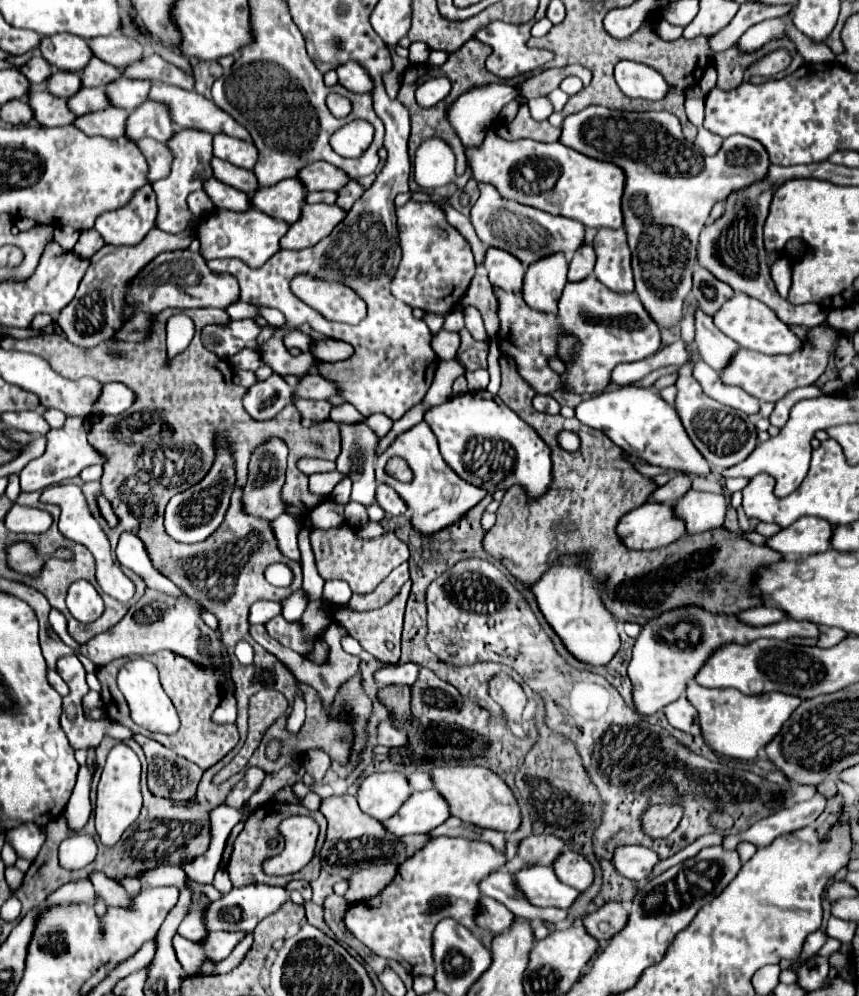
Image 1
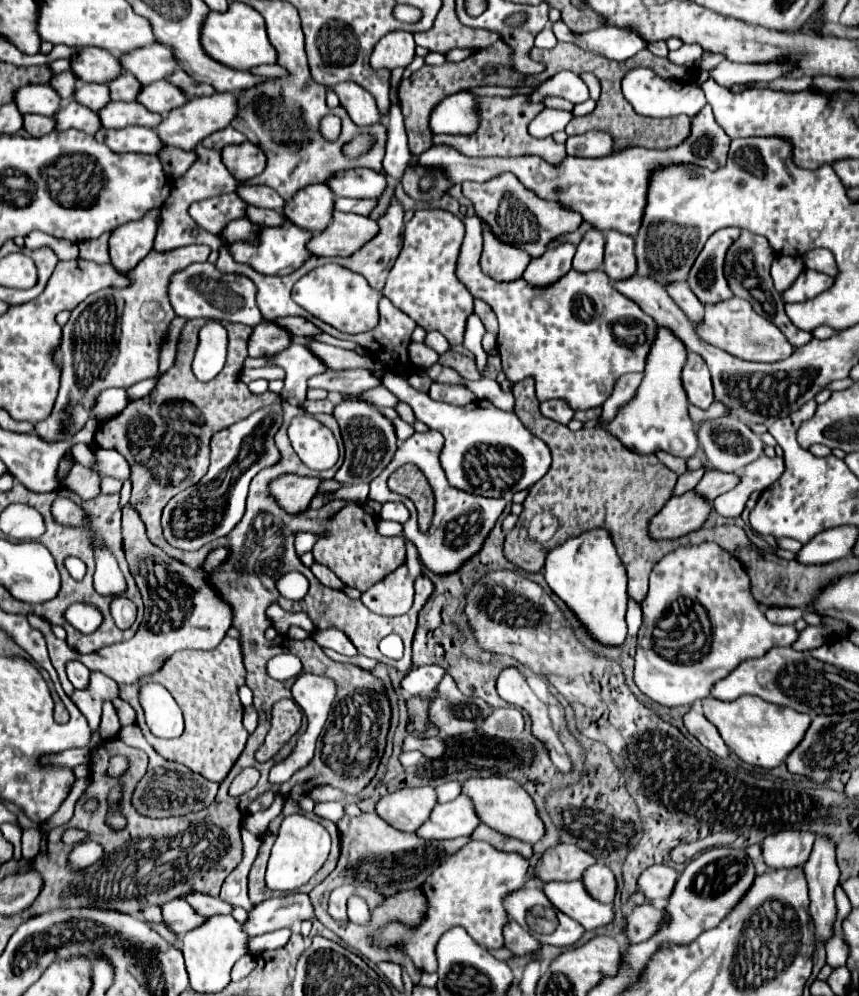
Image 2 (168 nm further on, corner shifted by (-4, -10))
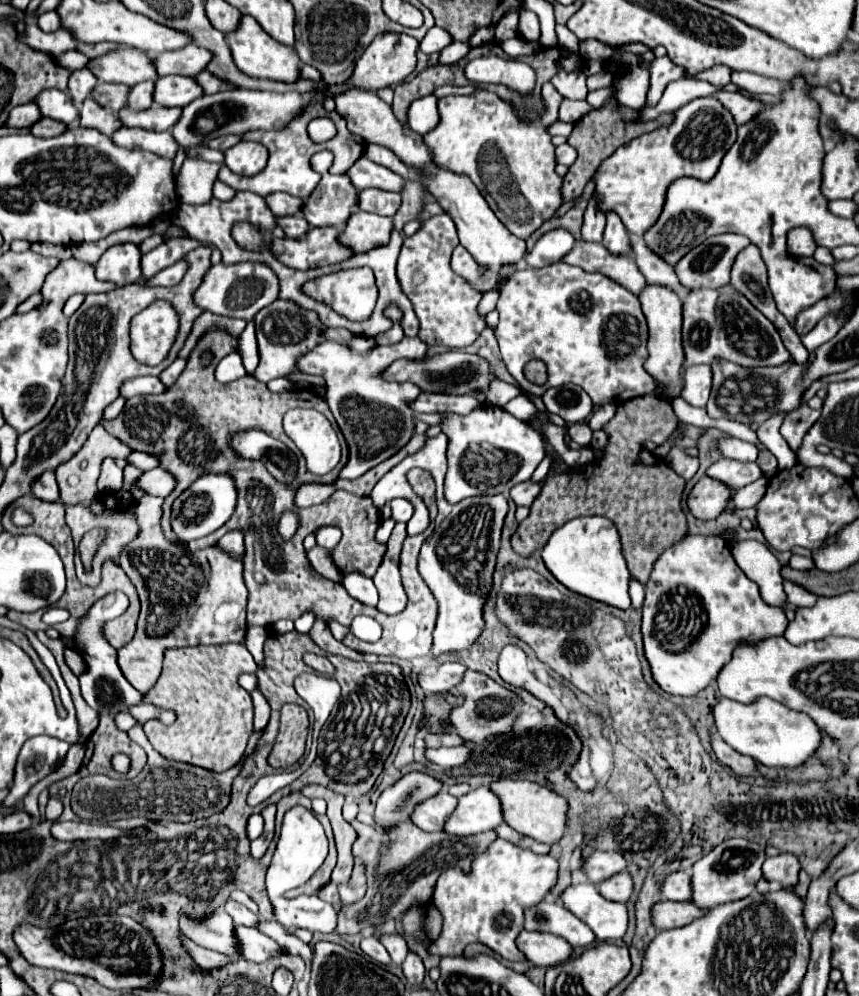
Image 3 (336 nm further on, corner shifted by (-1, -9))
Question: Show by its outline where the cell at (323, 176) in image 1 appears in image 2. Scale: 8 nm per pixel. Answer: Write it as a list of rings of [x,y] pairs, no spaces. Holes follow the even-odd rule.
[[[358,168],[358,170],[338,172],[326,184],[334,190],[336,196],[378,198],[386,190],[386,176],[384,172],[376,172],[370,168]]]

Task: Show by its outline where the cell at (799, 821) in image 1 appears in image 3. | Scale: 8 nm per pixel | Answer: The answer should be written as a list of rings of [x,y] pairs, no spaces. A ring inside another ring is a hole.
[[[779,853],[775,857],[765,859],[763,875],[769,881],[779,881],[783,887],[793,887],[797,883],[801,863],[793,853]]]

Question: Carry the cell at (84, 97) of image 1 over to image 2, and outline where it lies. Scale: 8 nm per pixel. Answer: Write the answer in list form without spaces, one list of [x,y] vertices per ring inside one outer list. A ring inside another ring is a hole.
[[[110,102],[98,116],[104,128],[126,128],[132,124],[156,128],[162,122],[160,114],[150,112],[138,102]]]

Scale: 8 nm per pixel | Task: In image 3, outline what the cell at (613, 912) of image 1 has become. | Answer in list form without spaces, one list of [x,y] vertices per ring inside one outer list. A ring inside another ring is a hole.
[[[659,901],[651,907],[651,923],[657,931],[685,927],[693,919],[701,917],[705,911],[691,903],[675,903],[675,901]]]

